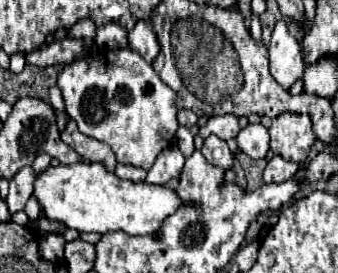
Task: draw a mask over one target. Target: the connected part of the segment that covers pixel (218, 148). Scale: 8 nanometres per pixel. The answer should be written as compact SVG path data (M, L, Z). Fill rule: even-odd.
M209 136L205 142L203 142L203 148L201 148L205 160L221 170L229 170L233 168L233 154L227 146L225 140L217 138L217 136Z

